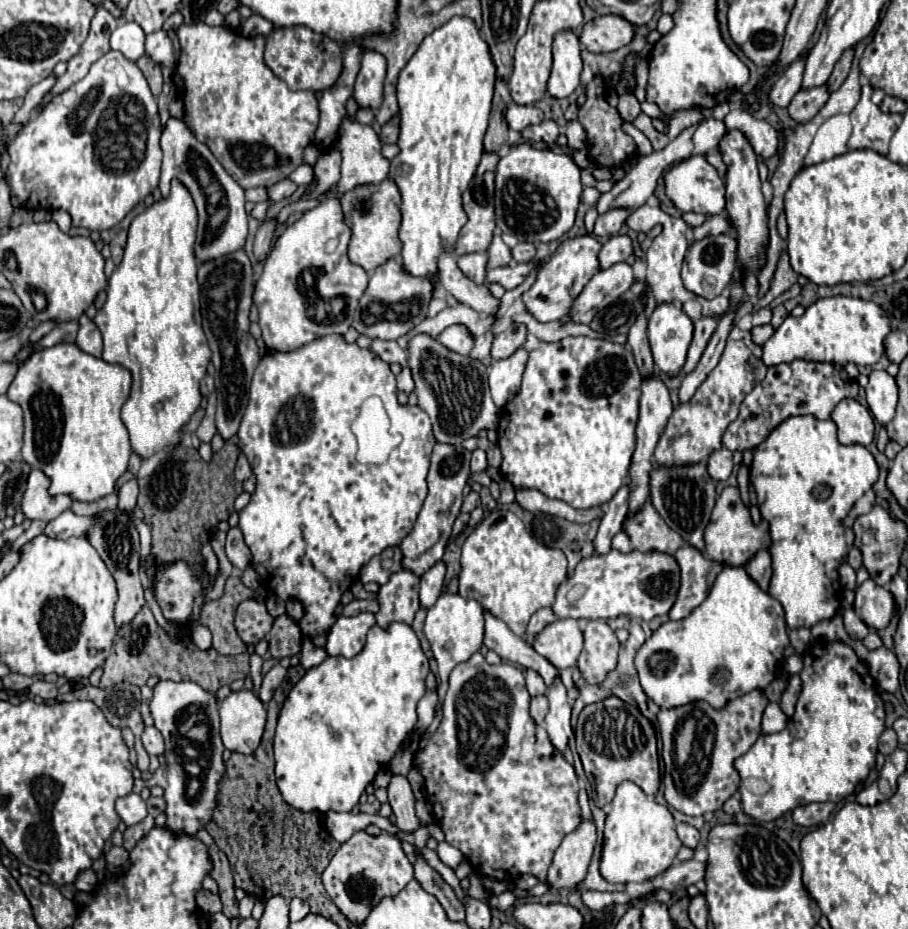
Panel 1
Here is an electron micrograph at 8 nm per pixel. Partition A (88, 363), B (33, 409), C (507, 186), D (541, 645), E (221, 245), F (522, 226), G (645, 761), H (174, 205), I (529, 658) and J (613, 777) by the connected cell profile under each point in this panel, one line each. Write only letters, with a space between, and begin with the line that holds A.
A B
C F
D
E
G J
H
I

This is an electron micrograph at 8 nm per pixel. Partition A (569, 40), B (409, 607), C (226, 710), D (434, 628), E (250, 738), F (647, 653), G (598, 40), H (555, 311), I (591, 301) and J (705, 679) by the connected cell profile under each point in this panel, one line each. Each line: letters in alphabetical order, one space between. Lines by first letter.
A
B
C E
D
F J
G
H
I

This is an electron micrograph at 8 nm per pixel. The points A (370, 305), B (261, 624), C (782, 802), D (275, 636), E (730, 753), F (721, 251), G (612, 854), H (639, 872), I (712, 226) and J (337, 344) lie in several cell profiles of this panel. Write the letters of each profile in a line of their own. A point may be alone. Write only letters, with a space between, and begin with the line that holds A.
A
B
C
D
E
F
G H
I
J

